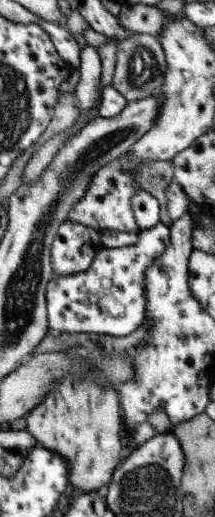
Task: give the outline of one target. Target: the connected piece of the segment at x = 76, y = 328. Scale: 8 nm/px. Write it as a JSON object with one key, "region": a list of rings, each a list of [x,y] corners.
{"region":[[[159,222],[148,230],[140,230],[138,242],[135,245],[122,248],[105,248],[95,254],[91,265],[84,272],[75,272],[71,275],[52,276],[46,290],[46,310],[49,334],[95,333],[96,335],[113,335],[123,337],[133,333],[146,319],[145,309],[145,268],[159,256],[164,254],[170,242],[170,227]]]}

